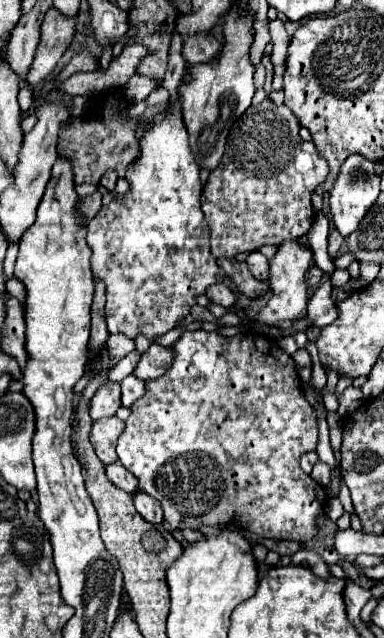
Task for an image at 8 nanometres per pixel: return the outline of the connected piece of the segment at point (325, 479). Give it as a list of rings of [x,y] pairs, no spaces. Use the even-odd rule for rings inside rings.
[[[319,460],[319,462],[313,466],[311,476],[313,476],[321,486],[327,486],[327,484],[329,484],[329,480],[331,480],[331,466]]]

